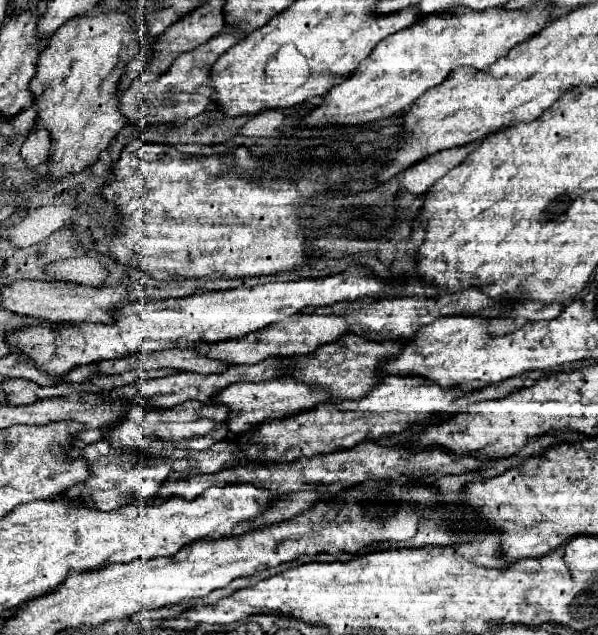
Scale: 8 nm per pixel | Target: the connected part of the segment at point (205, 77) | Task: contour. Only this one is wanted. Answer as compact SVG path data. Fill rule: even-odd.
M221 32L203 46L183 52L173 66L161 74L153 82L141 82L135 80L131 88L127 88L121 94L121 112L129 118L131 124L137 126L147 126L147 124L159 124L159 122L177 122L177 120L187 120L193 116L199 116L201 112L209 110L213 104L213 86L211 82L211 68L215 60L225 54L233 44L243 40L243 32Z

